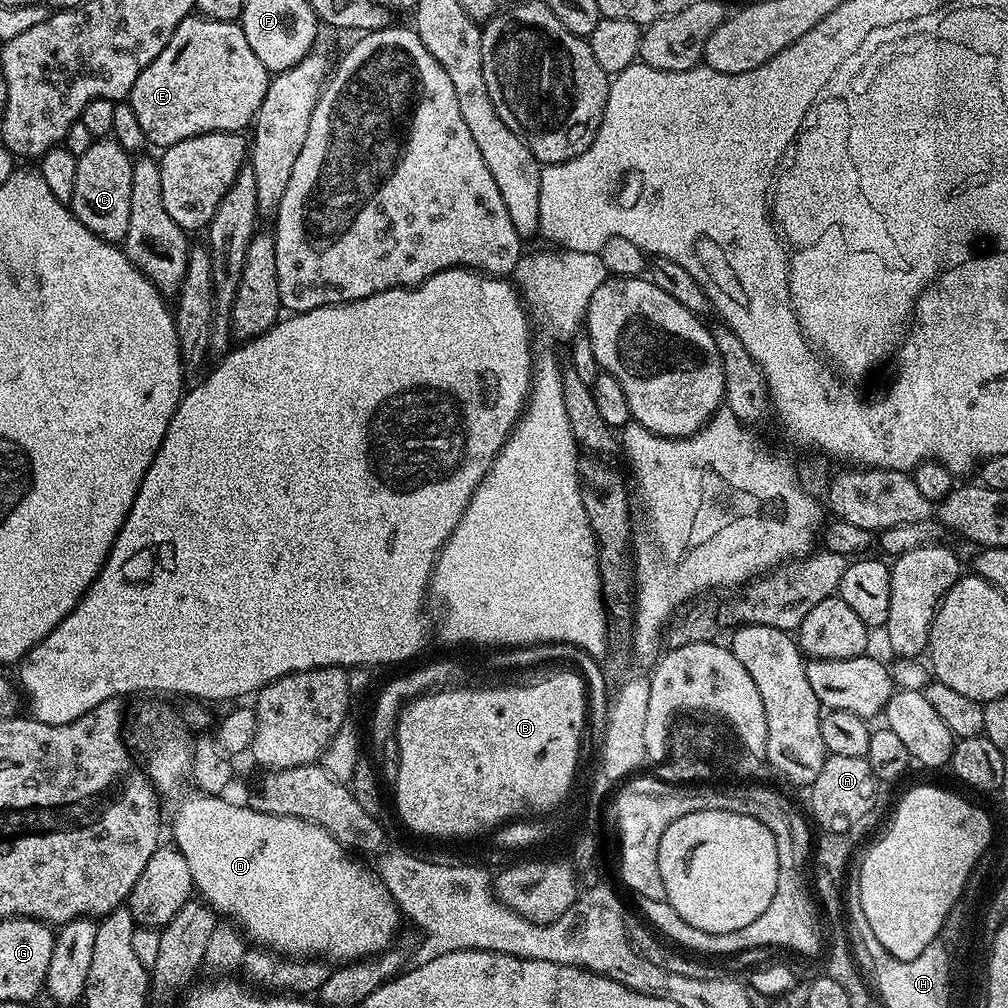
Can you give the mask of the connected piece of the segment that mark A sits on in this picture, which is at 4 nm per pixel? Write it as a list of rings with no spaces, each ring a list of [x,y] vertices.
[[[846,754],[828,755],[824,759],[822,771],[810,785],[812,792],[812,816],[820,830],[827,832],[846,832],[852,830],[861,817],[869,813],[878,801],[876,795],[878,781],[870,762],[863,756],[846,758]]]

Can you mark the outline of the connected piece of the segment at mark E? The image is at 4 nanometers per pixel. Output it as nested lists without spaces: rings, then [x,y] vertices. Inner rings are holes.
[[[199,14],[188,16],[174,30],[170,42],[138,74],[130,93],[130,103],[138,123],[142,125],[142,134],[146,134],[149,145],[157,144],[160,150],[171,144],[182,142],[186,138],[200,136],[204,132],[239,133],[253,123],[257,110],[266,98],[270,71],[255,56],[239,23],[230,20],[211,20]]]

